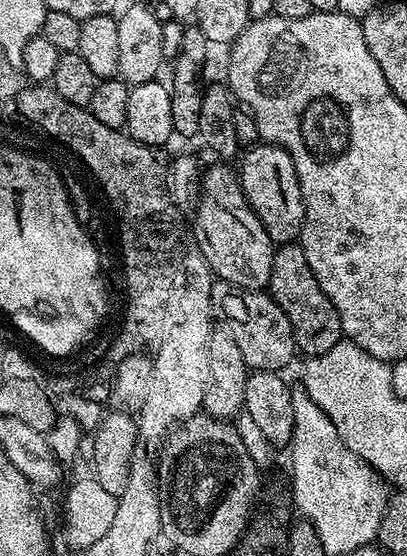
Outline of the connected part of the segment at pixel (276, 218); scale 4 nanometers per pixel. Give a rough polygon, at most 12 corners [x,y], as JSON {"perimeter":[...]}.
{"perimeter":[[243,152],[240,188],[273,244],[299,240],[304,194],[292,154]]}

